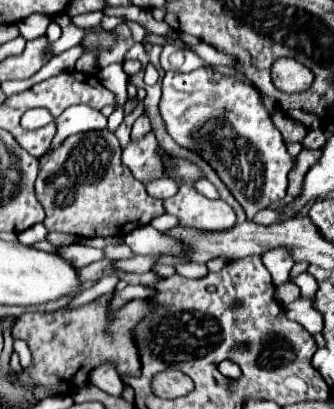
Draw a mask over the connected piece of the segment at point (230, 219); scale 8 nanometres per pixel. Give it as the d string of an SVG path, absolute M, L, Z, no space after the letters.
M169 158L173 164L177 164L177 178L181 178L183 182L179 184L179 192L173 198L165 200L165 212L173 214L179 218L179 226L185 228L195 228L195 230L203 230L203 232L223 232L235 226L235 212L231 206L227 206L223 200L209 200L201 194L197 194L193 190L193 184L199 178L203 178L203 173L195 164L181 160L181 158Z

